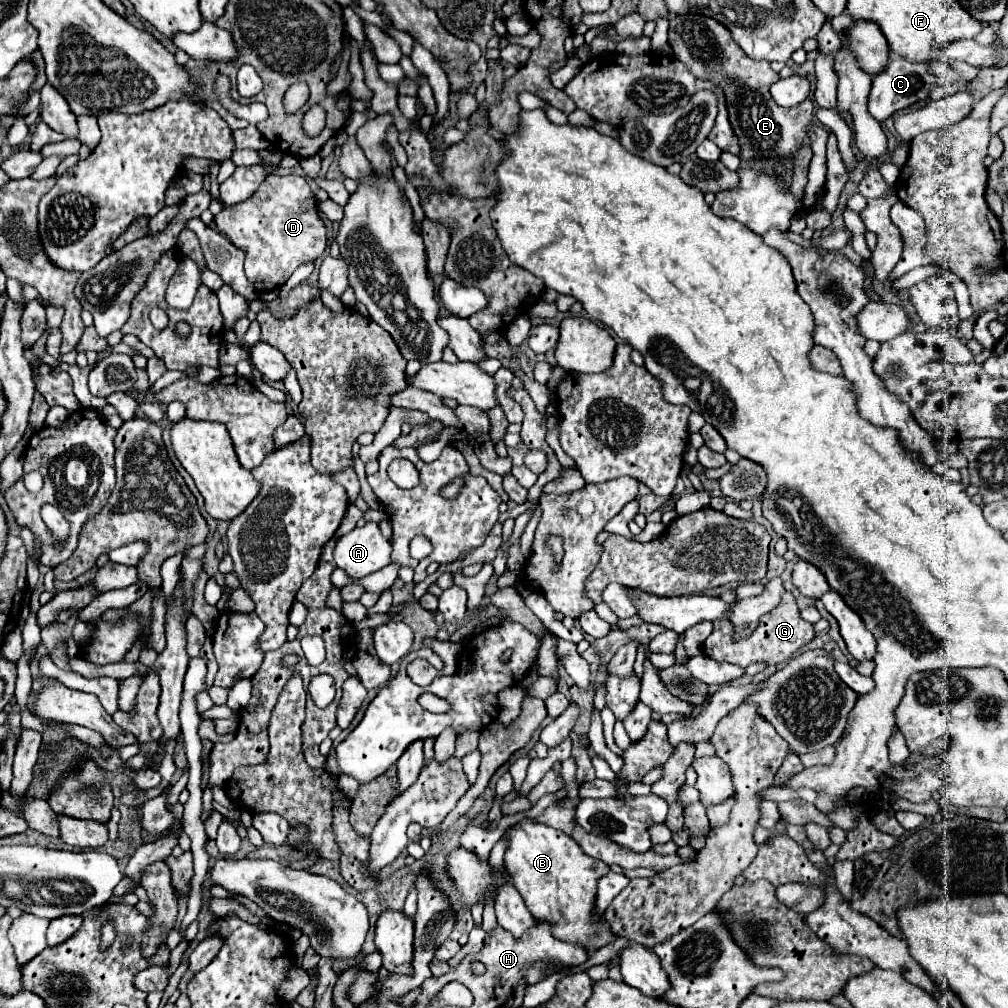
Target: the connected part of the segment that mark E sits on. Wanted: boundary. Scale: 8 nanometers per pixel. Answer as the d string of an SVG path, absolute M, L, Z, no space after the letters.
M676 15L670 19L668 43L674 49L674 57L680 59L698 79L710 79L710 83L722 87L728 103L728 117L740 141L740 159L776 157L796 163L800 147L812 145L812 101L806 101L804 107L794 109L780 107L770 95L770 85L778 81L780 75L770 67L770 63L752 61L734 43L730 31L724 29L722 23L704 15Z

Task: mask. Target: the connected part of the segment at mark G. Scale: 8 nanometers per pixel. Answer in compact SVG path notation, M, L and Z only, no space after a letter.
M784 593L782 603L764 615L764 619L760 619L756 631L752 631L752 635L748 639L732 639L732 623L728 623L726 619L722 621L714 621L714 631L710 633L708 641L704 641L702 651L704 655L716 659L716 661L726 661L726 663L766 663L770 667L778 667L784 665L794 653L798 653L806 643L810 643L814 639L814 625L804 621L800 617L800 609L794 601L794 597L790 593Z

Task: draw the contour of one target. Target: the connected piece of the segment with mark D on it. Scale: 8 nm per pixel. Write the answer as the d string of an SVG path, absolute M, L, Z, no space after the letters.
M268 175L254 195L250 195L244 203L236 203L226 207L226 211L220 211L214 217L214 223L220 233L224 233L236 247L246 251L244 271L248 281L256 285L256 291L274 291L282 287L296 267L304 263L314 263L328 247L326 225L318 211L316 197L308 181L300 175Z

